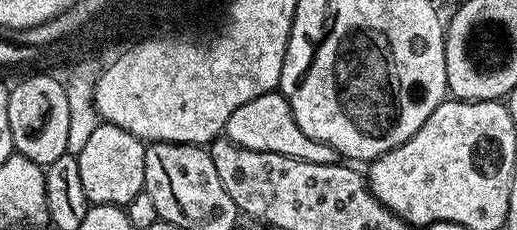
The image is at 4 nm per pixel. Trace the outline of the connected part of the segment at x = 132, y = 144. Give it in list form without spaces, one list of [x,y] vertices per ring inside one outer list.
[[[102,122],[99,123],[93,134],[90,134],[89,141],[82,146],[82,150],[76,154],[81,171],[82,186],[91,205],[112,204],[127,206],[138,193],[144,189],[145,182],[145,141],[140,140],[129,131],[122,130],[121,127]]]

